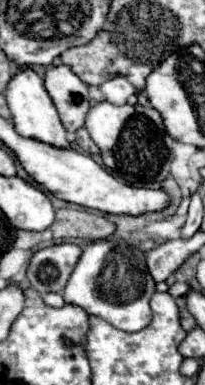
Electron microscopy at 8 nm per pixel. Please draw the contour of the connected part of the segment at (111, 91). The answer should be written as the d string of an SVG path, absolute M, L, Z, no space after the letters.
M113 77L113 79L105 81L99 89L105 95L105 101L109 101L113 105L125 105L127 97L131 93L135 93L135 87L127 79L121 79L121 77Z

